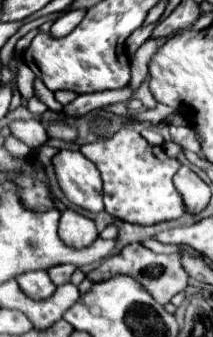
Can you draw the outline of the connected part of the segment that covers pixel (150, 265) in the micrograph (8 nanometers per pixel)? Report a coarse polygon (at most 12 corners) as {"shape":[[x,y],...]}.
{"shape":[[126,245],[86,277],[136,279],[160,305],[188,287],[180,255]]}

